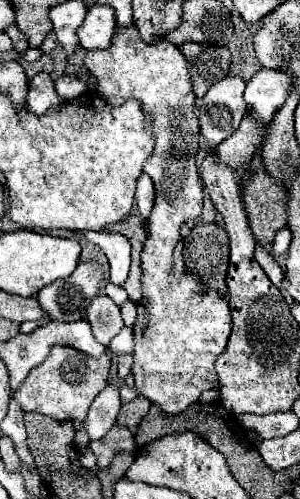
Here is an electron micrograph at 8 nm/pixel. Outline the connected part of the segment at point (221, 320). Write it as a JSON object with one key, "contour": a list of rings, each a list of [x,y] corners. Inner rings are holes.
{"contour":[[[116,26],[116,34],[112,38],[110,48],[106,50],[92,50],[86,52],[84,58],[86,68],[96,78],[96,92],[104,98],[110,106],[122,106],[126,100],[134,98],[142,104],[146,112],[146,124],[154,136],[154,154],[146,160],[144,172],[152,178],[156,198],[154,208],[148,216],[148,240],[142,250],[142,300],[138,306],[138,318],[134,322],[134,388],[138,396],[148,398],[152,404],[158,404],[166,414],[180,414],[190,404],[194,404],[204,390],[216,390],[220,386],[218,374],[214,370],[216,358],[224,352],[228,336],[232,332],[230,308],[228,302],[214,290],[204,288],[202,282],[194,274],[182,274],[178,278],[170,276],[172,264],[172,250],[178,244],[180,228],[184,222],[198,218],[202,212],[202,184],[200,174],[196,168],[196,154],[198,154],[198,140],[200,140],[200,122],[196,116],[196,96],[192,92],[192,82],[186,66],[184,54],[170,44],[168,40],[160,38],[154,42],[144,42],[136,30],[136,26]]]}

